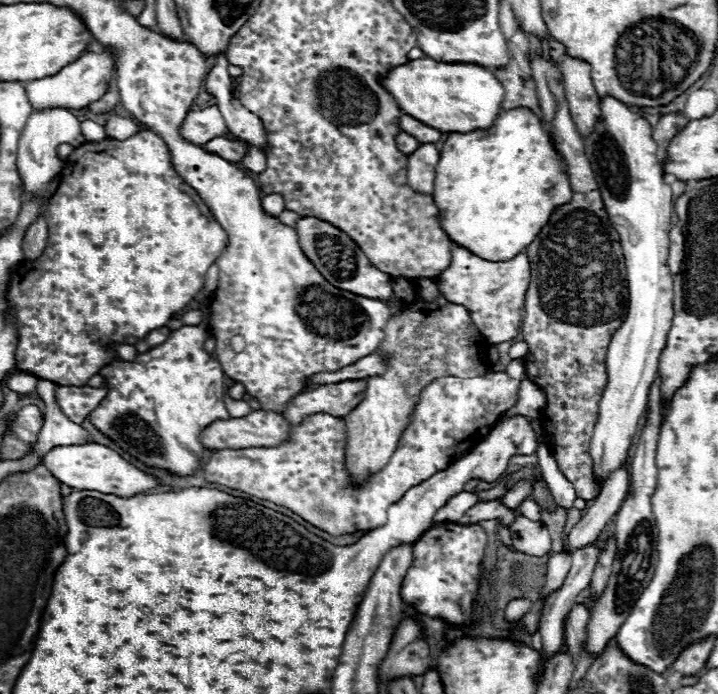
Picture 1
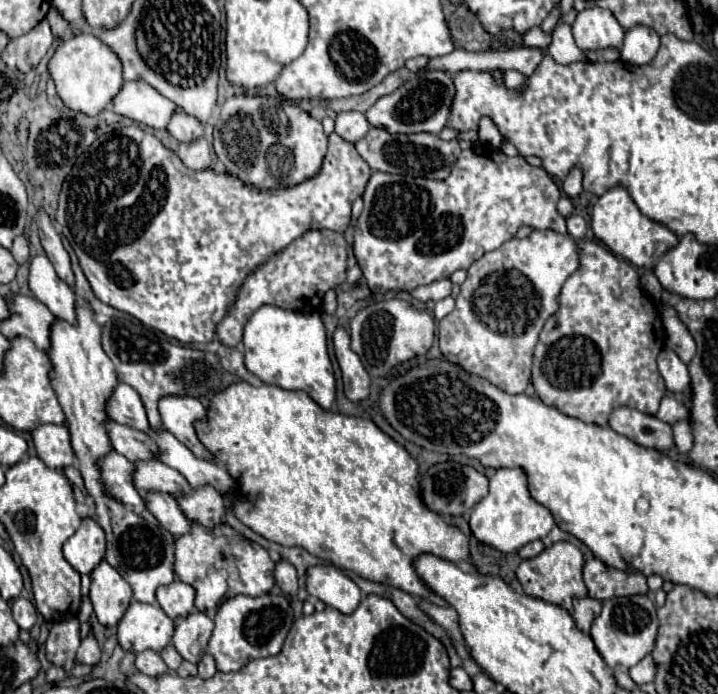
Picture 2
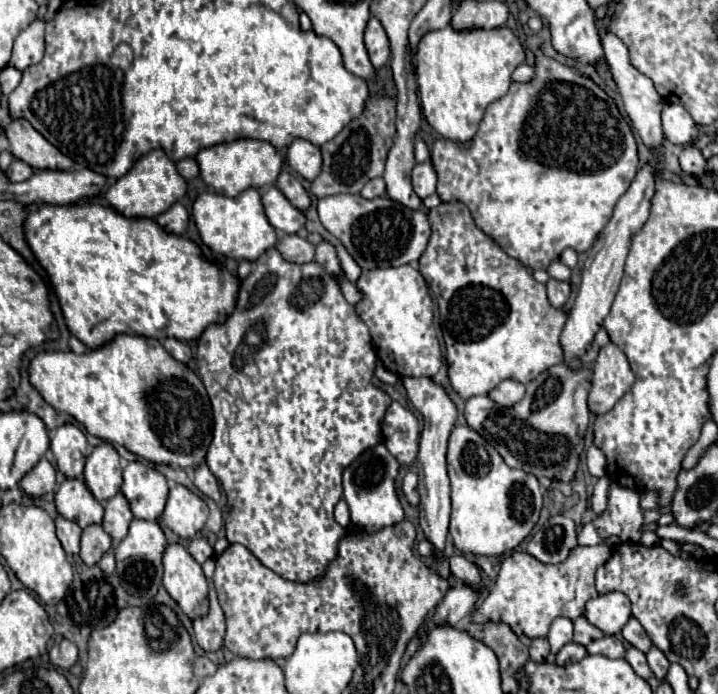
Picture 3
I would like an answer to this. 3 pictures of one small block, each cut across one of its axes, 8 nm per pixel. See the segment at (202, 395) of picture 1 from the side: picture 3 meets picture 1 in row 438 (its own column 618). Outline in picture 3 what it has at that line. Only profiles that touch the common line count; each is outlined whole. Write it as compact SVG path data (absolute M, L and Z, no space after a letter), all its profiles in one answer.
M538 52L534 78L530 82L512 82L508 94L490 104L470 148L436 140L432 166L438 174L436 192L442 202L464 202L476 226L492 236L508 256L532 270L546 270L560 258L564 248L580 254L594 244L598 232L608 224L618 198L634 180L638 152L630 126L620 116L614 100L590 78Z

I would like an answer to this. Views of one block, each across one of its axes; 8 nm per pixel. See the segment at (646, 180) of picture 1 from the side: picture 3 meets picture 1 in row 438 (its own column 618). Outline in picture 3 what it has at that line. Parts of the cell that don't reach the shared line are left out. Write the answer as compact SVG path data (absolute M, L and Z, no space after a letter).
M622 592L602 594L586 604L586 618L604 634L620 634L630 616L630 600Z

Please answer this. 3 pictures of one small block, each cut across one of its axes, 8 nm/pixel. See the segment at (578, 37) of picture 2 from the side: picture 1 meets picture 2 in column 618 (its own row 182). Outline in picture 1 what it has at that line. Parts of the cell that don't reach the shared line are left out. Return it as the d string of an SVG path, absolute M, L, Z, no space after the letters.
M42 108L32 110L18 142L18 170L24 178L24 194L32 196L44 190L44 186L62 170L62 160L56 154L60 144L72 144L74 148L82 146L86 140L82 136L80 120L68 108Z

